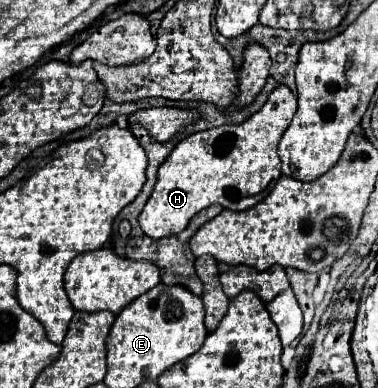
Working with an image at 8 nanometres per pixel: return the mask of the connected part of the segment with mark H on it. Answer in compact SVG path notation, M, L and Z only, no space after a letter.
M277 85L267 103L241 125L223 125L181 139L161 163L157 183L145 203L139 225L147 237L163 239L181 233L193 215L219 203L231 211L245 211L269 195L269 187L281 177L277 143L297 111L297 99L289 87Z

